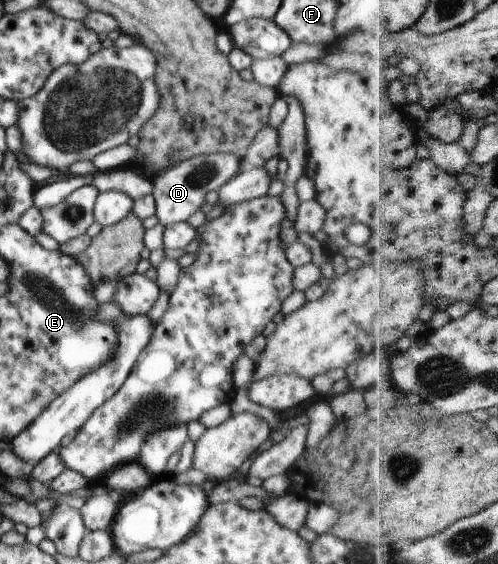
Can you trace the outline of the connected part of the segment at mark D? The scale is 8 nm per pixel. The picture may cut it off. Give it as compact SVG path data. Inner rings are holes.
M222 152L222 153L208 153L207 155L196 156L190 160L178 162L176 166L164 170L152 177L151 183L153 185L153 196L156 206L156 216L158 223L162 226L169 226L170 224L177 224L187 221L201 206L205 203L205 196L210 191L219 191L225 183L229 182L231 176L236 176L240 173L242 168L242 155L238 152Z

